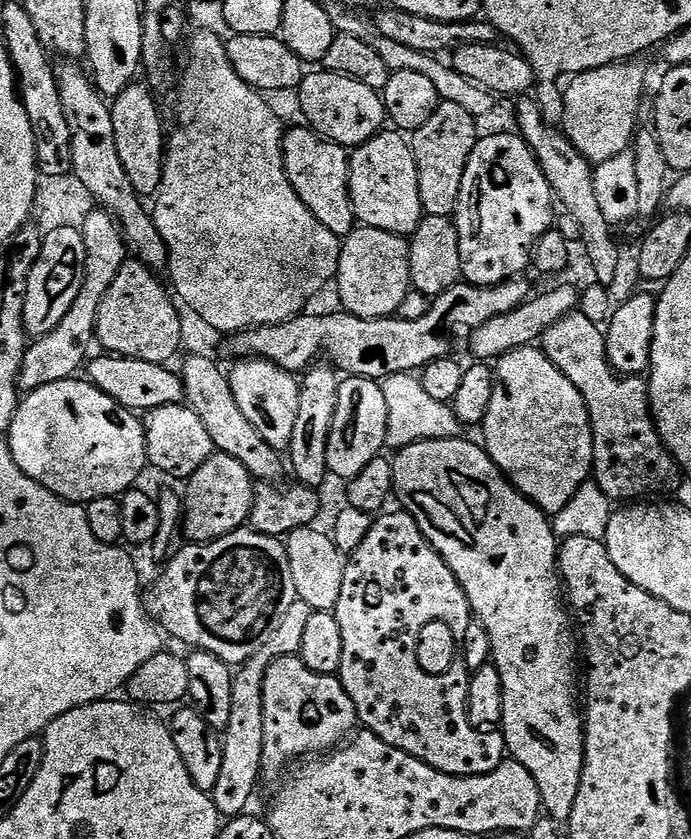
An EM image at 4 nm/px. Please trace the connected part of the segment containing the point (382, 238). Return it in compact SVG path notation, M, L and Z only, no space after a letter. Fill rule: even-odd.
M357 226L350 235L343 237L340 246L340 263L336 266L334 285L340 291L340 300L343 311L351 316L366 318L367 320L382 320L392 318L399 313L402 298L413 291L412 274L410 272L410 254L408 253L409 241L403 236L395 236L386 230L365 228Z

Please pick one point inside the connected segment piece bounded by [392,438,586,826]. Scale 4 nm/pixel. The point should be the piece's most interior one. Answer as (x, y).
(502, 548)

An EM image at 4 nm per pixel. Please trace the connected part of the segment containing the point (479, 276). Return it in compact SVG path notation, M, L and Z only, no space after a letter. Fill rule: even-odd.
M496 132L493 136L481 135L470 154L466 174L462 180L460 201L454 213L454 223L460 242L460 271L463 279L480 288L515 280L534 260L536 244L553 227L552 204L554 193L550 182L540 169L530 145L519 134Z

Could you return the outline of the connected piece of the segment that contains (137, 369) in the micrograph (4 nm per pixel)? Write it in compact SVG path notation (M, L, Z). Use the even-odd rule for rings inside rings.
M93 355L87 361L87 379L95 388L114 398L114 402L118 402L123 408L129 408L131 412L137 414L147 414L158 406L185 403L184 378L179 371L171 372L171 367L154 362L142 362L129 356L99 355Z

